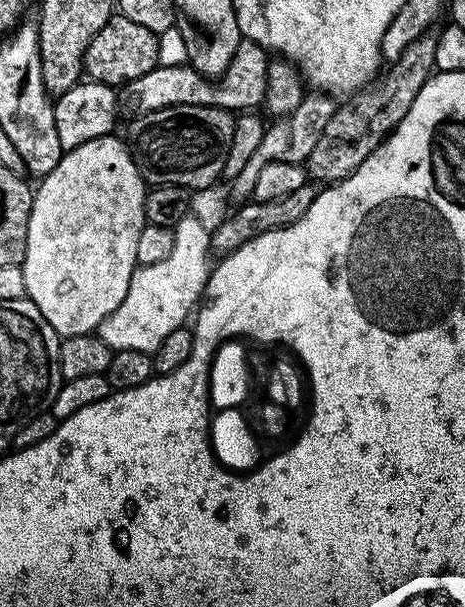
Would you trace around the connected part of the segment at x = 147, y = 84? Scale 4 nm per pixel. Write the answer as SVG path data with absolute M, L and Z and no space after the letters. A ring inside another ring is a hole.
M244 39L238 44L232 63L228 63L221 77L215 81L203 77L190 68L189 64L181 64L162 63L157 69L148 71L148 75L135 81L127 81L124 86L124 113L126 109L127 118L143 117L152 111L160 111L173 105L214 105L217 109L254 111L265 102L268 53L254 41Z

